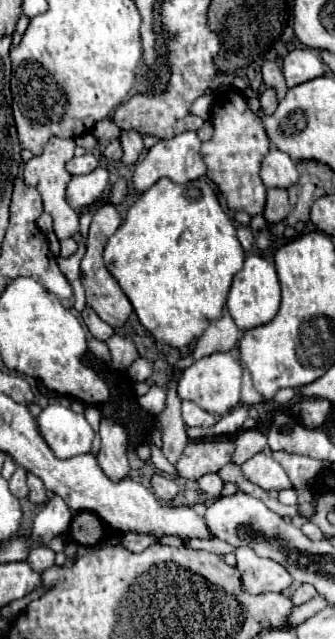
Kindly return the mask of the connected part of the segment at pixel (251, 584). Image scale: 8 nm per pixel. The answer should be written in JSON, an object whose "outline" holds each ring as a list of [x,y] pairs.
{"outline":[[[249,546],[235,548],[233,552],[237,556],[243,588],[249,594],[283,592],[293,584],[293,578],[289,578],[289,572],[279,562],[257,556]]]}

